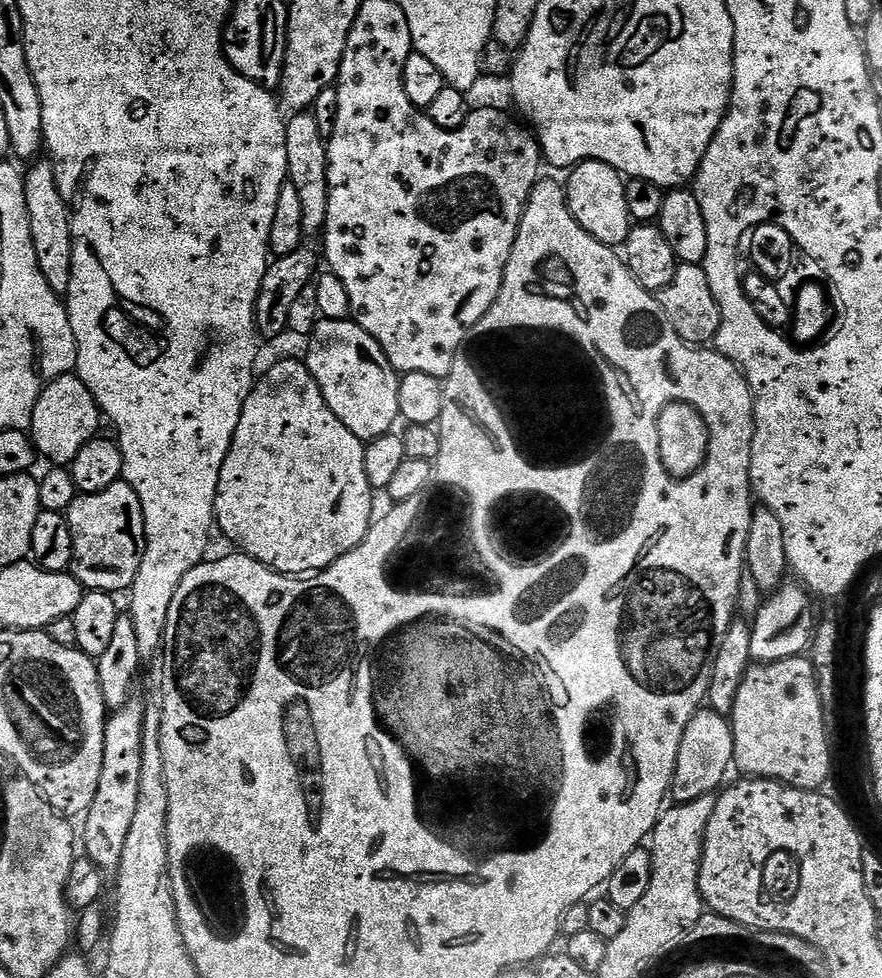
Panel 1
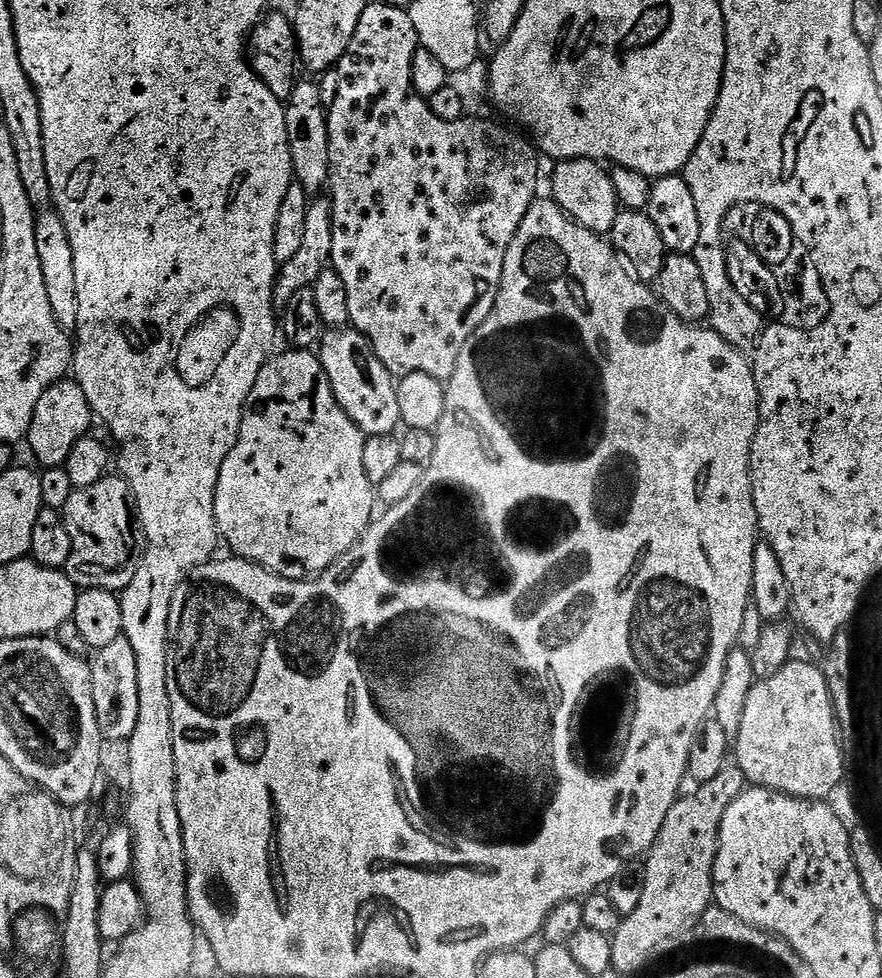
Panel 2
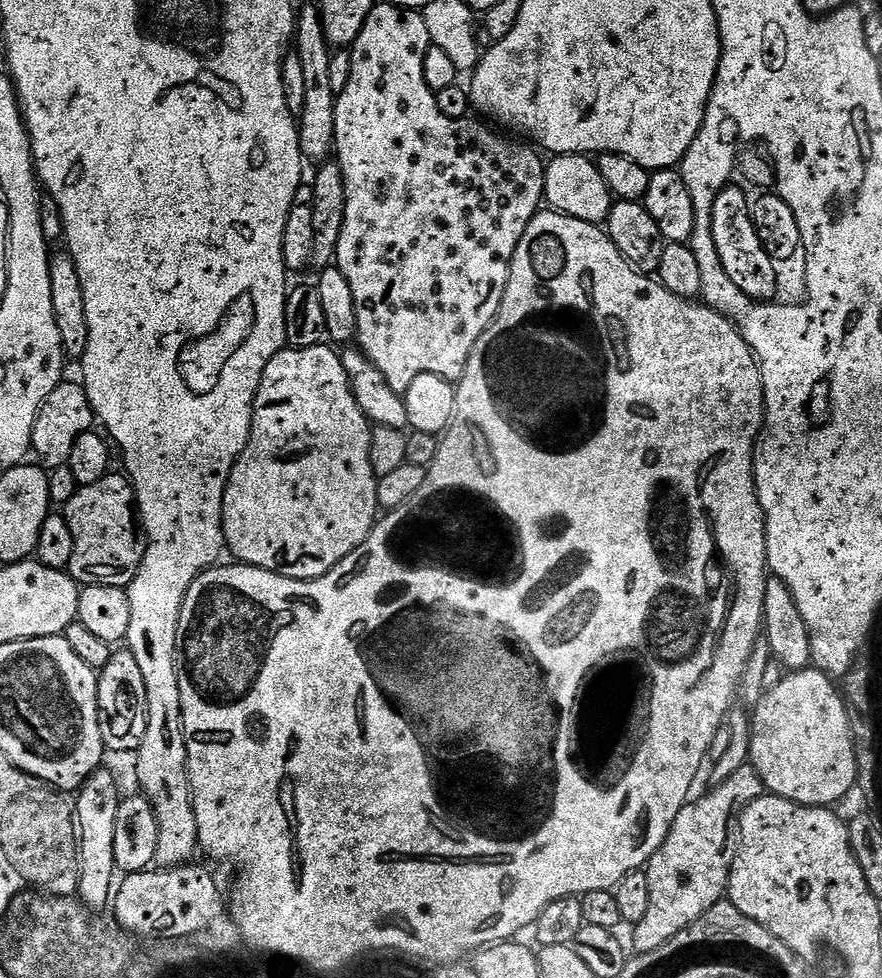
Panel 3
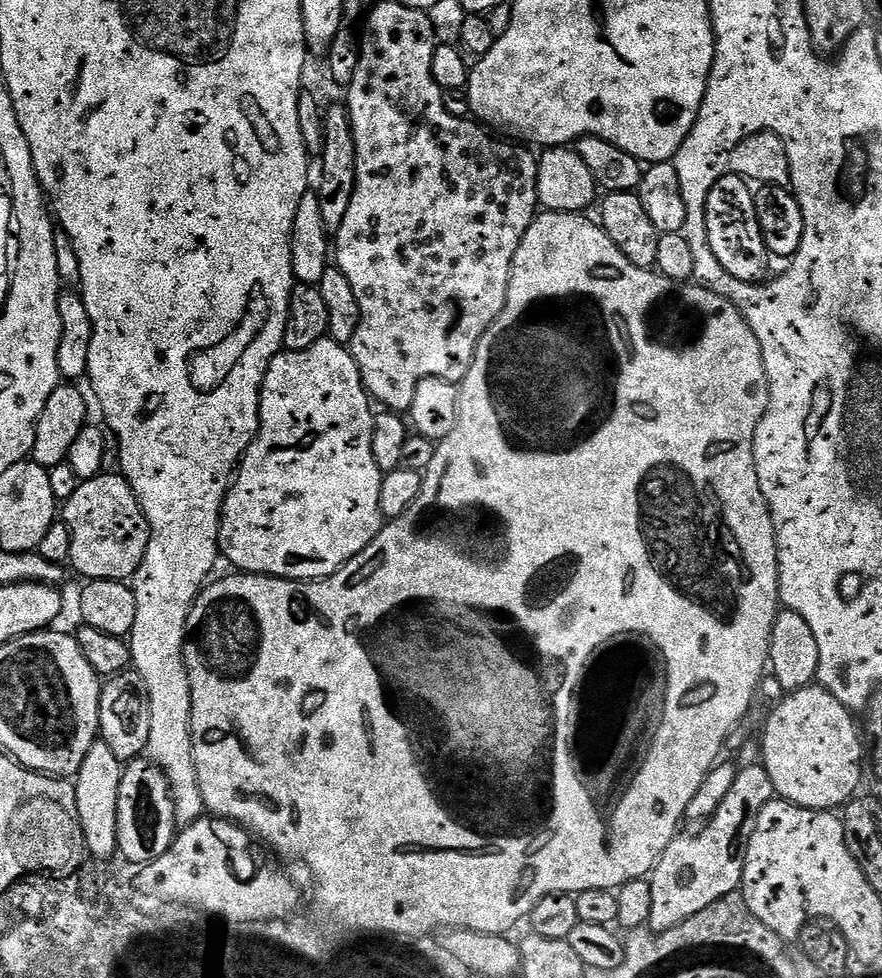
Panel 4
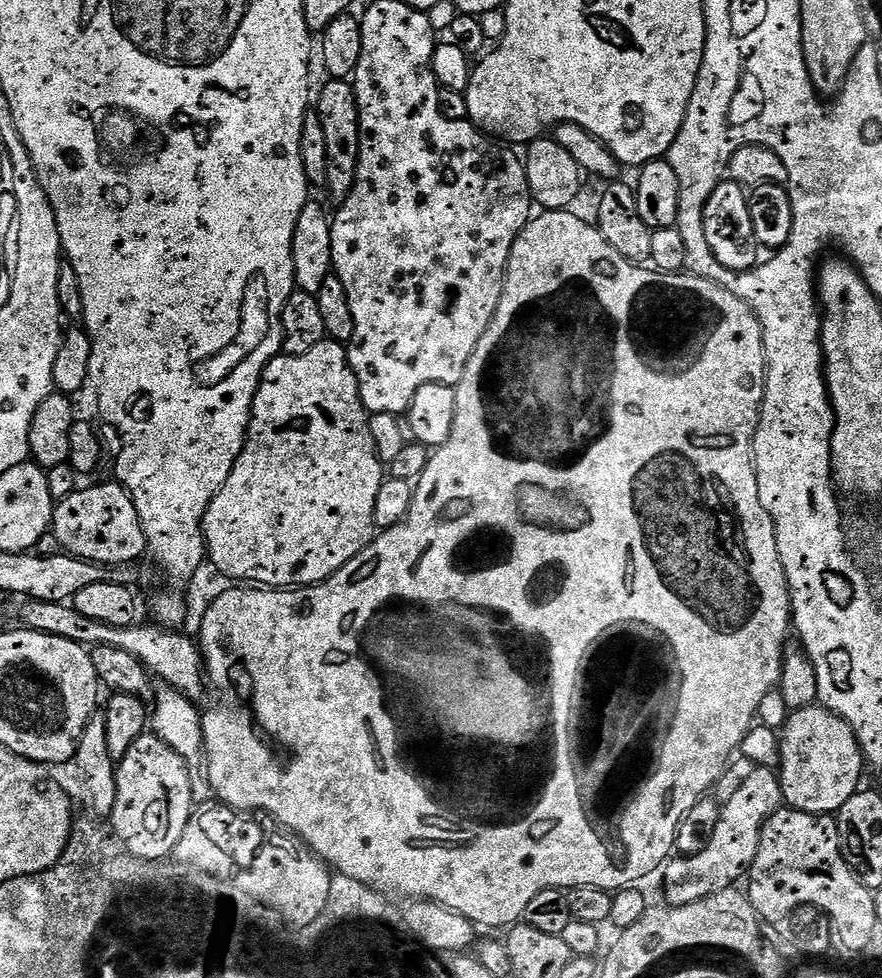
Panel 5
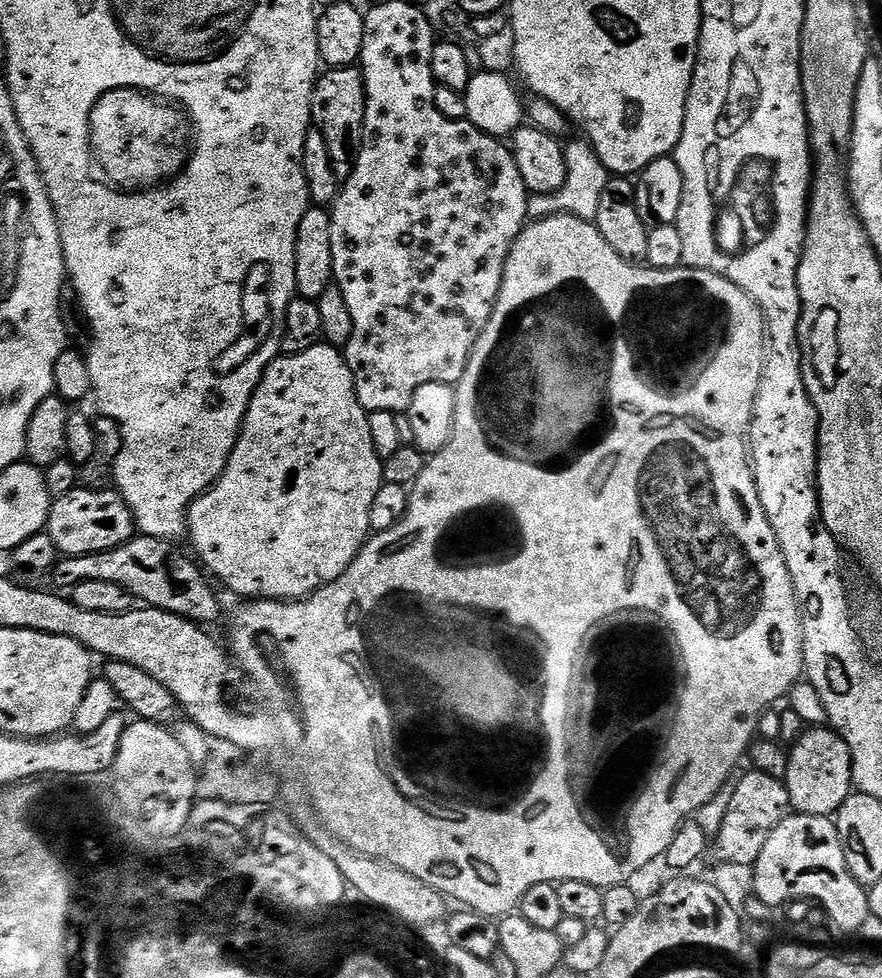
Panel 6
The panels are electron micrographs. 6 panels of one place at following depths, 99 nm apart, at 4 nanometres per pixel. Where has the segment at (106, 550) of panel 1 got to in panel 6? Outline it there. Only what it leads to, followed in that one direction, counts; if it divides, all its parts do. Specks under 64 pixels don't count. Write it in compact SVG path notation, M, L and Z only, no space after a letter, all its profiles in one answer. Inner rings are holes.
M78 486L70 494L55 497L48 512L46 535L56 544L57 553L65 557L85 556L117 548L132 539L137 531L132 521L132 511L119 492L95 492L92 488L84 487Z

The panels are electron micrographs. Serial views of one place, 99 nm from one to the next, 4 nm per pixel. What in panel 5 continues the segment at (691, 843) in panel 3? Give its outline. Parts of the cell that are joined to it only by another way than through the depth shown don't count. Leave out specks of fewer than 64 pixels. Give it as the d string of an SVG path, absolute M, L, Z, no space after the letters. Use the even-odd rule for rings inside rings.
M756 767L750 778L735 791L734 796L722 804L720 821L704 849L693 856L672 858L663 865L664 896L669 905L686 906L698 902L715 892L733 887L736 879L749 871L756 857L760 832L764 824L784 804L780 777L771 768Z

